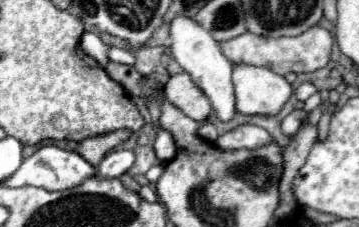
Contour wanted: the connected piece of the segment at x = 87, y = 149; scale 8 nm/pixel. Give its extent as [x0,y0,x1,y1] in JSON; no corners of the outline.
[59,130,133,166]

